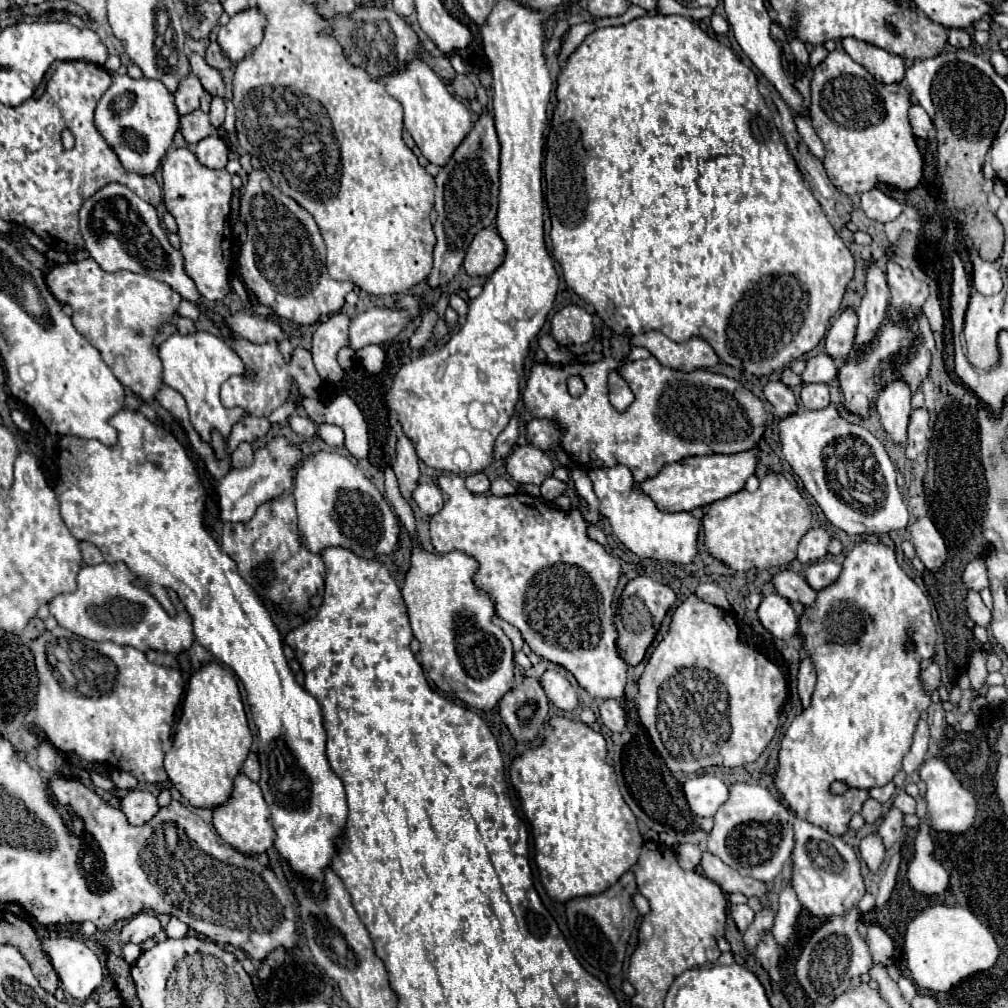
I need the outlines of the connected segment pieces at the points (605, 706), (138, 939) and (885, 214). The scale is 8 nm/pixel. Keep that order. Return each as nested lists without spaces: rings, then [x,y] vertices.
[[[604,699],[598,703],[600,707],[600,719],[602,723],[614,731],[614,733],[622,733],[626,729],[626,719],[624,719],[624,709],[620,707],[618,701],[614,699]]]
[[[142,911],[130,919],[126,919],[126,923],[120,929],[120,941],[122,945],[126,943],[144,943],[146,939],[158,935],[162,931],[162,925],[158,921],[158,917],[154,913]]]
[[[872,189],[868,193],[862,193],[862,209],[870,219],[880,221],[880,223],[894,221],[902,211],[900,203],[896,203],[894,199],[884,195],[880,189]]]

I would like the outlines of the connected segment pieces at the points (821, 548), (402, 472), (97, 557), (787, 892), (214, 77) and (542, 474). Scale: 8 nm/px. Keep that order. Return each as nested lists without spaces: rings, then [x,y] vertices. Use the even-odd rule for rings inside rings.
[[[814,527],[810,529],[802,539],[800,539],[800,545],[798,545],[798,553],[796,553],[796,559],[800,563],[814,563],[814,561],[820,561],[826,557],[826,549],[828,549],[828,543],[830,543],[830,535],[820,529],[820,527]]]
[[[408,437],[398,439],[396,447],[396,461],[394,461],[394,473],[398,477],[400,493],[406,501],[412,499],[412,493],[418,485],[418,457],[414,451],[414,445]]]
[[[86,541],[80,543],[80,551],[82,551],[82,561],[84,561],[86,565],[98,565],[98,563],[104,561],[102,555],[100,555],[100,551],[98,551],[94,545],[88,545]]]
[[[786,885],[786,889],[780,893],[780,901],[778,903],[780,903],[780,909],[776,913],[776,921],[774,921],[772,933],[774,933],[776,941],[778,941],[778,945],[786,945],[788,937],[794,931],[796,917],[800,913],[800,901],[796,899],[792,887]]]
[[[190,53],[189,63],[192,73],[196,73],[196,77],[202,81],[202,87],[206,91],[210,91],[212,95],[224,97],[226,85],[224,85],[224,77],[218,69],[212,69],[204,58],[196,53]]]
[[[530,443],[514,449],[510,459],[506,461],[506,469],[514,481],[534,483],[534,485],[540,485],[546,477],[554,473],[552,459]]]

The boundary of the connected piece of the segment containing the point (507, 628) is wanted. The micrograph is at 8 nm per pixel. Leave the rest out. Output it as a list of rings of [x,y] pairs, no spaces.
[[[496,617],[496,625],[500,625],[500,627],[504,629],[504,633],[512,639],[514,651],[522,651],[522,647],[524,647],[524,637],[522,637],[522,633],[520,633],[514,625],[506,623],[506,621],[504,621],[504,619],[500,619],[500,617]]]

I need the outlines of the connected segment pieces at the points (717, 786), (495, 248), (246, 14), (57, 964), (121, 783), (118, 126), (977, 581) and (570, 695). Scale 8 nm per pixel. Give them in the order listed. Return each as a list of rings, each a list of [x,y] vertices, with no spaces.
[[[692,775],[682,789],[692,813],[698,817],[712,817],[728,799],[728,787],[716,775]]]
[[[482,229],[474,235],[466,257],[464,269],[470,277],[488,277],[498,269],[504,259],[504,241],[494,229]]]
[[[248,7],[234,17],[230,17],[228,25],[220,27],[218,43],[224,55],[238,63],[252,55],[252,51],[262,43],[266,29],[266,17],[258,11],[258,7]]]
[[[50,931],[46,937],[42,937],[40,943],[42,943],[42,949],[48,953],[50,963],[54,967],[64,991],[78,1001],[86,1001],[104,979],[104,969],[102,969],[98,955],[84,941],[74,937],[62,937],[54,931]]]
[[[112,771],[110,777],[112,777],[112,783],[114,783],[118,789],[134,789],[134,787],[138,787],[138,779],[136,779],[132,773]]]
[[[114,75],[114,83],[98,101],[94,121],[100,135],[108,141],[108,145],[112,145],[126,169],[154,175],[178,129],[178,109],[174,93],[168,91],[160,79],[130,79],[128,75]]]
[[[974,559],[966,565],[962,573],[962,581],[968,591],[982,591],[988,587],[988,577],[986,577],[986,565],[982,559]]]
[[[546,671],[542,675],[542,687],[548,695],[548,699],[562,711],[574,711],[578,707],[578,697],[568,679],[564,679],[556,671]]]

